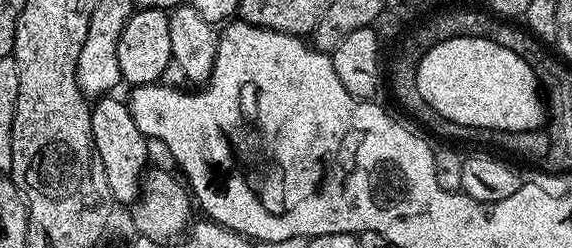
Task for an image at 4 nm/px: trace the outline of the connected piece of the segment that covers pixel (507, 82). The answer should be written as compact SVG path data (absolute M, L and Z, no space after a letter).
M454 37L437 43L419 60L415 78L421 99L425 99L435 114L445 118L452 126L467 125L468 130L482 129L500 133L533 133L542 126L539 125L542 121L544 124L545 97L533 67L529 67L529 63L525 63L517 51L509 51L509 47L501 47L501 43L480 37Z

